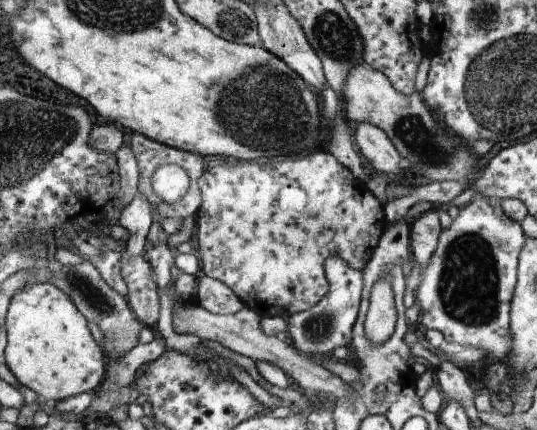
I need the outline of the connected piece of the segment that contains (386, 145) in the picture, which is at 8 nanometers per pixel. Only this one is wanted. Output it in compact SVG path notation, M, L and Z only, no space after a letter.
M358 122L355 141L373 167L383 173L399 173L405 164L391 138L374 123Z

